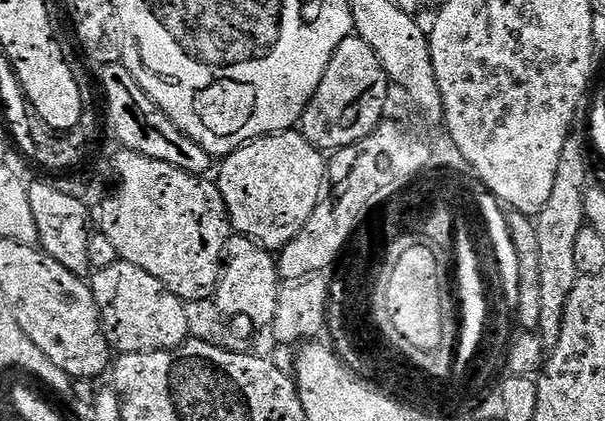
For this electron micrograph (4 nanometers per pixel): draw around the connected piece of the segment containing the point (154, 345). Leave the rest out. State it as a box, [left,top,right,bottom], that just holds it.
[90,260,189,353]

